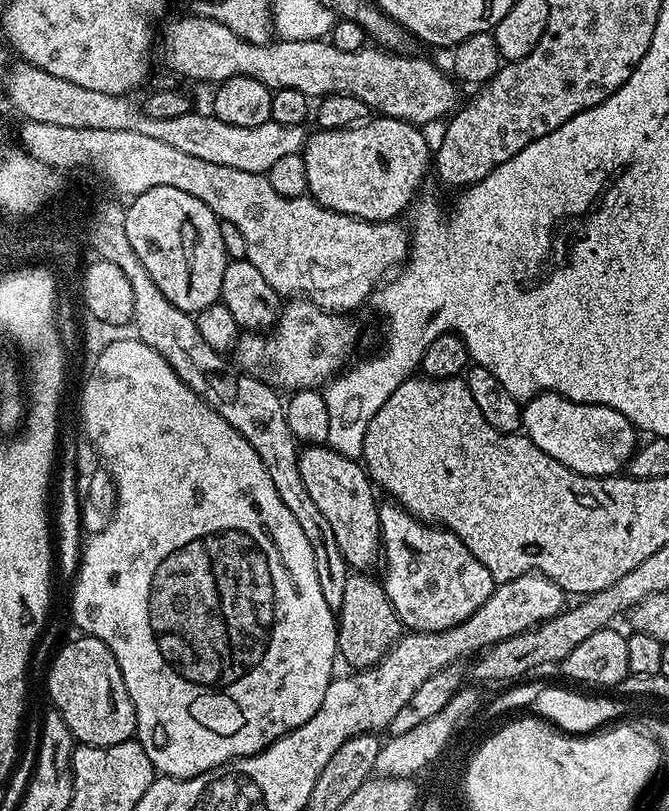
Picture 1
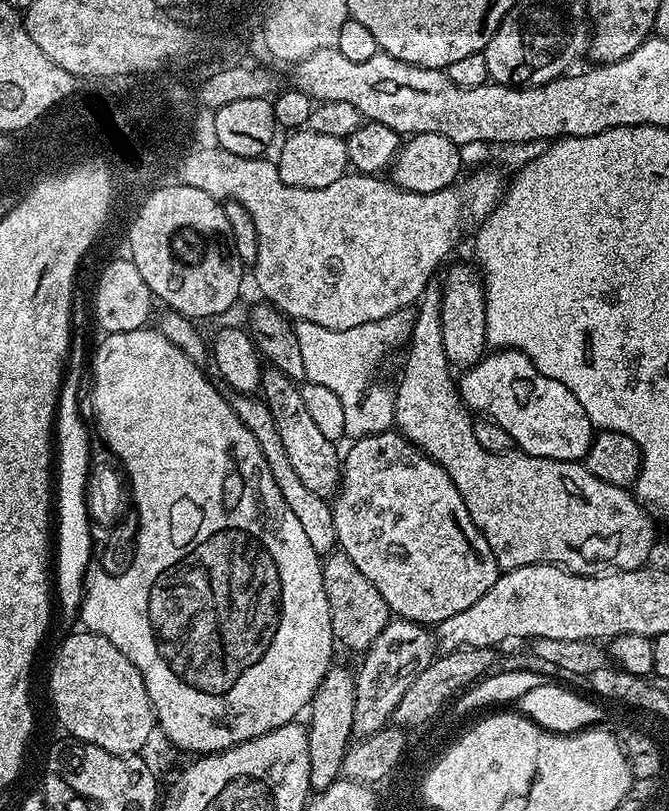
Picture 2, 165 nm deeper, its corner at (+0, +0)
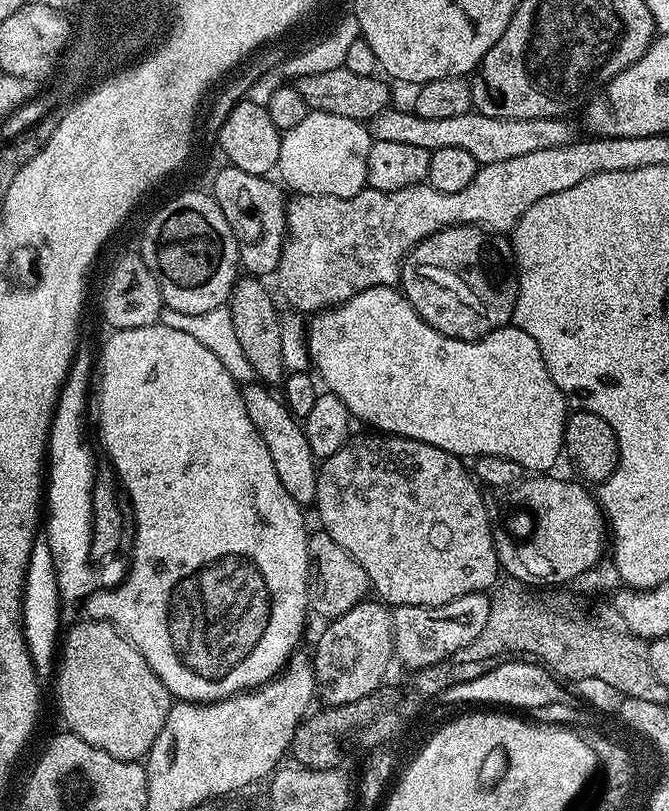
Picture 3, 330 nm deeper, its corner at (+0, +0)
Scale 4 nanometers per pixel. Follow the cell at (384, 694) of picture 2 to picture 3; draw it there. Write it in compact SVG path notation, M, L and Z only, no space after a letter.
M482 592L466 594L454 602L446 602L442 606L434 606L433 608L395 605L391 609L392 646L395 659L399 663L401 660L408 667L408 670L417 670L432 668L436 663L442 663L455 657L456 652L462 650L462 646L470 646L470 642L474 642L474 638L478 638L478 634L482 634L482 630L486 627L486 618L490 618L491 609L491 599Z

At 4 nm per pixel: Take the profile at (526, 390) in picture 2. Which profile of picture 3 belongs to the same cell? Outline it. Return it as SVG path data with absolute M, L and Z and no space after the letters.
M395 287L390 288L367 288L354 298L336 305L335 308L323 309L311 317L306 324L306 343L308 346L308 358L314 365L316 364L315 375L322 381L323 387L327 391L334 393L342 402L346 402L349 412L357 421L365 420L369 424L369 429L380 434L390 436L405 436L418 442L426 442L430 446L438 446L438 450L446 450L450 454L461 458L475 458L478 456L501 456L510 462L518 462L525 470L532 474L544 474L556 464L556 459L564 452L564 427L570 415L570 404L564 392L550 378L550 374L544 365L542 350L538 350L538 342L526 334L519 326L509 326L499 328L490 334L486 334L481 340L459 340L450 338L434 326L430 326L414 310L412 303L407 300L403 291Z

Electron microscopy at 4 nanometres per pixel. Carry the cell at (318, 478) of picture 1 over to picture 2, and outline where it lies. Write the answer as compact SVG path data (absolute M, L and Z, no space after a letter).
M268 366L260 373L259 395L264 405L274 414L274 427L280 435L282 446L290 458L290 467L298 474L298 479L308 487L313 494L325 498L335 497L340 487L340 466L342 452L337 441L324 437L318 431L318 425L313 421L312 415L306 410L300 393L300 384L286 378L282 370Z

